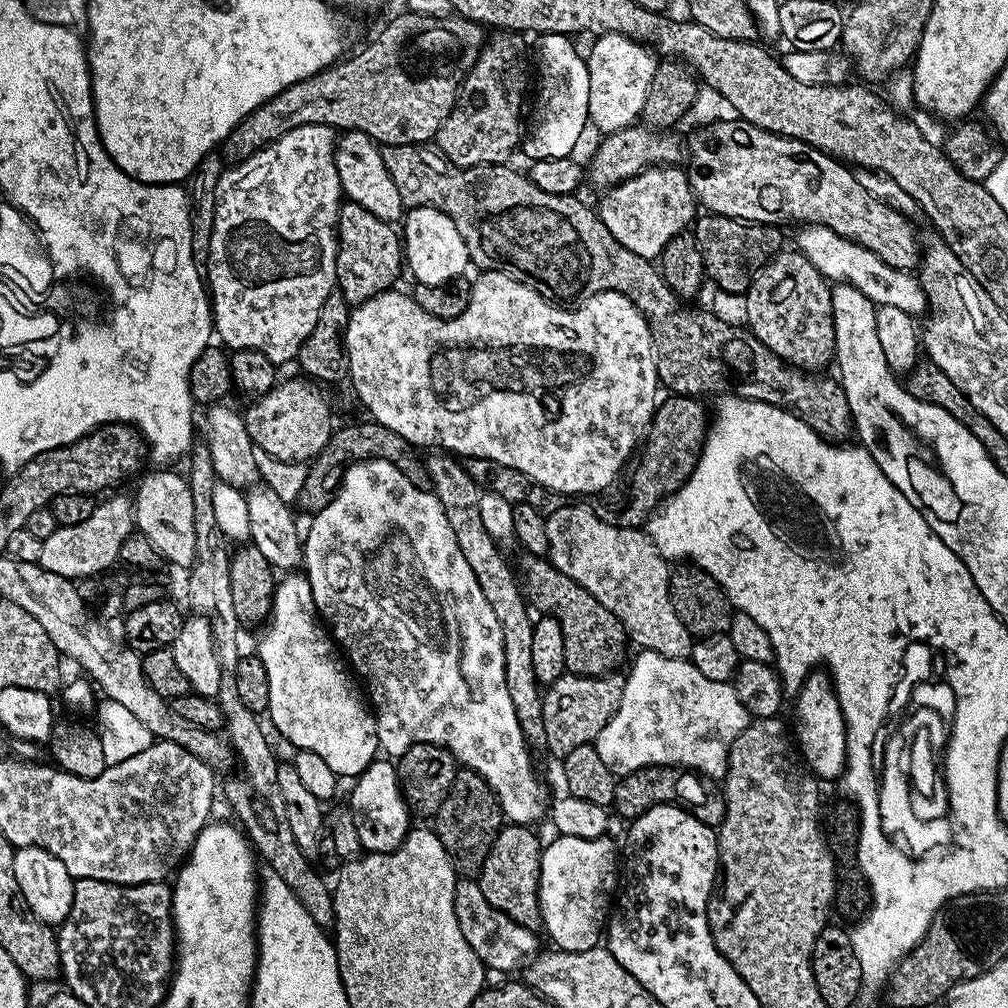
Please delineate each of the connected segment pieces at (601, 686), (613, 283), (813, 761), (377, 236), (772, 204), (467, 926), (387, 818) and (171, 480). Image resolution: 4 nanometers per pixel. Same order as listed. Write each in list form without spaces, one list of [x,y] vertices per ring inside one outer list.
[[[619,671],[606,676],[559,676],[553,684],[547,685],[542,699],[542,722],[546,726],[546,749],[557,758],[570,754],[570,750],[578,750],[578,746],[586,746],[595,742],[598,734],[602,734],[602,726],[614,718],[624,693],[624,676]]]
[[[423,144],[388,146],[383,149],[382,155],[386,170],[396,184],[400,201],[408,208],[437,208],[445,212],[454,226],[458,226],[458,234],[462,234],[462,242],[466,242],[469,261],[475,267],[477,264],[477,269],[504,272],[561,306],[572,306],[603,292],[617,292],[630,298],[630,302],[634,302],[636,309],[646,318],[652,335],[652,350],[656,353],[656,379],[663,387],[665,384],[670,391],[677,392],[672,393],[677,397],[700,398],[703,392],[720,394],[732,379],[748,380],[752,376],[756,383],[755,399],[766,400],[796,413],[802,422],[806,422],[806,426],[813,428],[825,440],[844,442],[848,435],[853,435],[850,402],[846,402],[839,379],[827,380],[827,375],[815,376],[791,367],[779,360],[747,327],[735,328],[719,320],[712,312],[688,308],[692,306],[672,293],[659,267],[653,261],[634,254],[634,250],[626,250],[626,246],[622,246],[622,242],[618,242],[618,238],[606,230],[599,215],[593,209],[591,212],[582,201],[576,200],[575,195],[546,194],[546,190],[538,190],[538,186],[534,186],[534,182],[523,171],[515,172],[508,164],[455,167],[435,147]]]
[[[813,670],[809,672],[800,691],[795,693],[796,724],[794,740],[798,745],[801,760],[809,772],[821,781],[839,781],[848,765],[848,726],[844,722],[842,706],[836,697],[836,685],[827,671]]]
[[[351,202],[341,203],[336,245],[336,288],[355,306],[389,291],[402,272],[402,236],[391,223],[374,218],[370,210]]]
[[[739,118],[716,120],[700,128],[686,140],[686,156],[692,159],[696,168],[687,169],[692,194],[709,213],[729,216],[735,220],[747,220],[758,224],[779,225],[780,220],[797,220],[797,225],[820,224],[834,230],[847,240],[861,244],[872,251],[884,263],[892,267],[912,270],[921,263],[922,244],[916,241],[913,221],[898,210],[888,208],[874,194],[870,194],[858,182],[856,172],[837,157],[811,148],[801,140],[792,140],[774,132],[767,132]]]
[[[457,879],[454,890],[454,914],[458,914],[458,926],[462,926],[462,935],[466,938],[466,942],[470,942],[470,950],[478,954],[485,969],[512,972],[537,955],[537,933],[514,922],[509,916],[502,914],[502,910],[494,910],[494,906],[486,902],[486,894],[482,894],[480,885],[475,879]]]
[[[377,758],[360,776],[355,777],[350,809],[354,814],[354,826],[358,826],[360,847],[365,853],[392,852],[408,837],[410,813],[408,804],[400,792],[396,766],[391,759]]]
[[[156,470],[140,480],[134,495],[134,524],[139,535],[146,537],[172,564],[187,569],[196,562],[194,532],[194,499],[187,479],[176,472]]]

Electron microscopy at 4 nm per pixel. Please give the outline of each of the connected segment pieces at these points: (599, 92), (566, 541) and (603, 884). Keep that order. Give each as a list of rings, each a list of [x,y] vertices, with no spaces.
[[[606,32],[596,37],[593,53],[587,62],[590,74],[588,118],[591,127],[596,127],[600,134],[633,127],[641,119],[646,94],[656,73],[658,60],[653,49],[617,32]]]
[[[568,502],[547,513],[547,559],[610,610],[622,622],[633,645],[641,644],[641,649],[657,652],[669,660],[685,659],[692,651],[694,638],[678,622],[678,614],[674,614],[670,602],[669,561],[652,545],[647,531],[621,528],[613,521],[611,524],[594,509],[580,503],[584,502]]]
[[[605,834],[594,838],[593,840],[587,840],[586,838],[570,838],[569,836],[557,835],[556,840],[547,841],[546,847],[540,854],[540,919],[542,921],[543,931],[548,931],[548,936],[553,940],[555,947],[562,952],[581,952],[582,950],[590,950],[597,947],[601,943],[602,933],[606,928],[606,913],[610,908],[610,900],[608,904],[608,891],[616,884],[618,884],[618,848],[612,845],[611,835]]]

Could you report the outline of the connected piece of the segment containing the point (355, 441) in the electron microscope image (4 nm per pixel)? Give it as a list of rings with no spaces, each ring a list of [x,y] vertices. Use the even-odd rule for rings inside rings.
[[[375,422],[367,423],[348,424],[345,428],[337,427],[323,450],[308,464],[306,486],[302,486],[298,501],[299,507],[304,507],[305,513],[315,514],[321,508],[325,508],[332,501],[332,497],[336,489],[340,487],[340,482],[348,473],[348,469],[367,460],[390,462],[390,466],[394,466],[402,474],[406,474],[406,478],[410,478],[410,482],[414,482],[414,486],[418,486],[418,490],[432,491],[432,479],[428,473],[427,463],[422,456],[420,460],[419,454],[416,453],[419,451],[414,445],[406,438],[402,438],[402,434],[394,434],[394,430],[390,430],[386,426]]]

